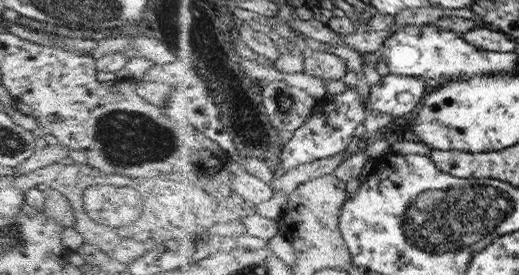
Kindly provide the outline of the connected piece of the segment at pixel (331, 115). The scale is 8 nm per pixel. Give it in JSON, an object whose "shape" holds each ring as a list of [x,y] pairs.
{"shape":[[[355,90],[327,97],[325,102],[318,103],[313,116],[294,132],[291,140],[287,141],[282,154],[284,169],[286,171],[296,169],[349,151],[358,142],[356,130],[364,123],[368,113],[366,104],[364,96]]]}

